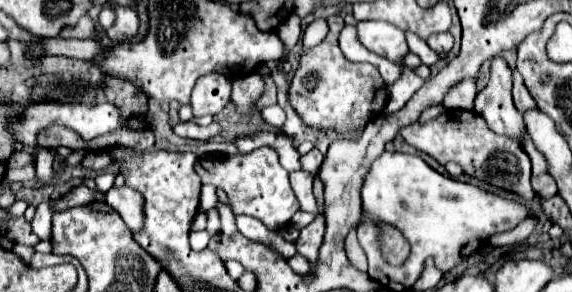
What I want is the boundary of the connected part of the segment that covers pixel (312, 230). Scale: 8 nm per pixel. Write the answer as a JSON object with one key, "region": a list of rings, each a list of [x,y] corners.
{"region":[[[318,214],[312,224],[300,230],[300,238],[296,240],[296,248],[302,256],[306,256],[310,262],[310,274],[314,275],[315,264],[318,258],[320,246],[324,240],[324,216]]]}

